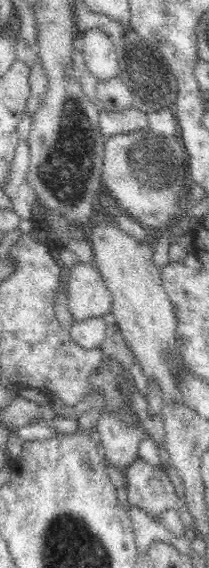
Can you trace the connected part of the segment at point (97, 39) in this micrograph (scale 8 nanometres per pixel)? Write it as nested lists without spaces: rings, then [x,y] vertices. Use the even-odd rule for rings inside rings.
[[[99,28],[88,29],[81,36],[84,38],[82,54],[86,63],[85,73],[95,76],[97,80],[117,76],[118,59],[109,36]]]

